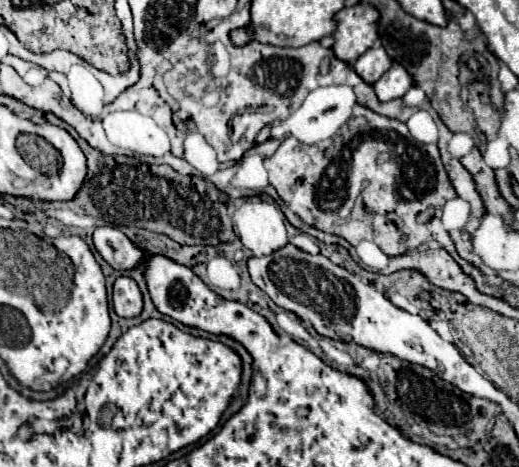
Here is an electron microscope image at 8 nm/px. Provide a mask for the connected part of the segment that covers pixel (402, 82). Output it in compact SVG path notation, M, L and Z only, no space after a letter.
M393 63L391 69L373 85L377 99L383 103L405 95L411 87L413 87L411 75L407 75L407 71L403 71L403 67L399 67L399 63Z

